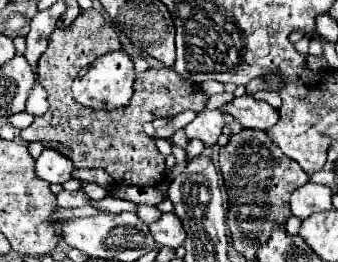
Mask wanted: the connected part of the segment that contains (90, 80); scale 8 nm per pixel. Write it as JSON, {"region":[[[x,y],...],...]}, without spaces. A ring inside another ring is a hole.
{"region":[[[120,49],[120,51],[112,51],[112,53],[96,57],[92,65],[82,69],[72,85],[72,93],[74,93],[74,99],[84,107],[114,111],[114,109],[126,107],[130,103],[130,97],[134,93],[134,89],[132,89],[134,79],[136,79],[136,75],[134,75],[132,59],[126,51]]]}

